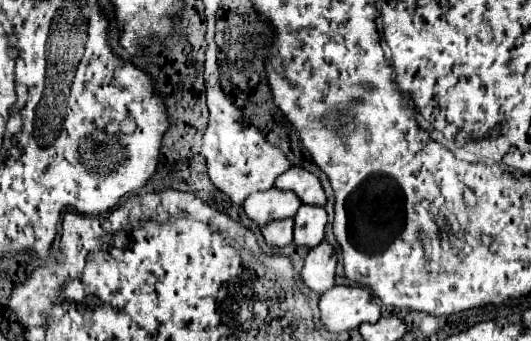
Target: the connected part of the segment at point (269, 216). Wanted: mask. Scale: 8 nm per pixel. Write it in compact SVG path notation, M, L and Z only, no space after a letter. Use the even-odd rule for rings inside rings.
M272 188L268 192L256 192L248 196L248 200L242 206L246 216L262 228L272 220L292 218L300 208L300 200L296 200L292 192L280 192Z

